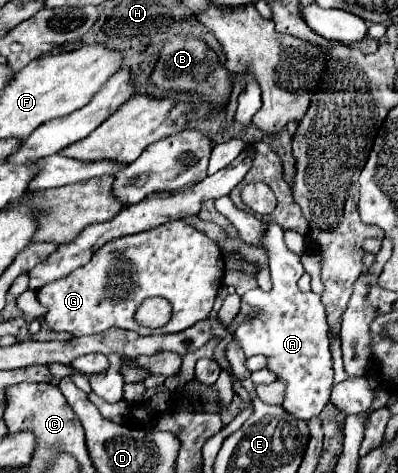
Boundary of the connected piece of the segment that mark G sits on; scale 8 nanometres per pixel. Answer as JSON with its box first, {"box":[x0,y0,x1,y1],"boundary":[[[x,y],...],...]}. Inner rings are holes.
{"box":[36,221,224,337],"boundary":[[[170,221],[150,231],[128,235],[106,243],[92,261],[72,275],[44,285],[36,297],[48,307],[46,323],[54,331],[68,331],[74,337],[102,333],[110,327],[130,329],[138,335],[180,333],[206,319],[222,285],[224,259],[220,247],[202,231],[184,221]],[[146,297],[164,297],[172,303],[174,315],[162,329],[148,329],[134,321],[136,307]]]}

